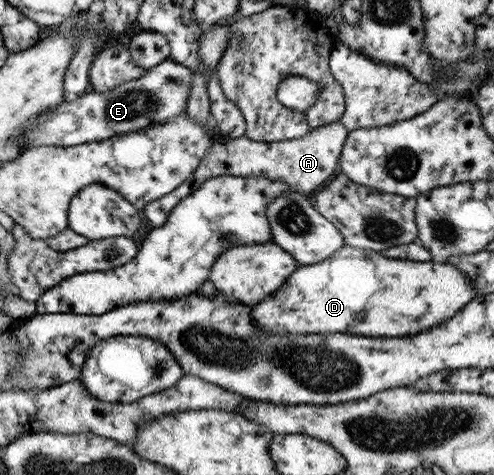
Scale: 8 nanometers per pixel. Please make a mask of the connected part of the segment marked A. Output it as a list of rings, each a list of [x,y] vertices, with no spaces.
[[[336,121],[328,123],[328,126],[315,127],[300,138],[282,142],[256,142],[245,134],[237,138],[220,137],[219,142],[212,144],[211,150],[201,158],[196,170],[182,184],[178,184],[172,192],[144,204],[144,216],[152,226],[162,226],[177,202],[194,192],[208,178],[220,175],[264,176],[271,183],[286,184],[292,191],[309,196],[314,190],[320,190],[338,172],[338,161],[346,134],[347,130]]]

